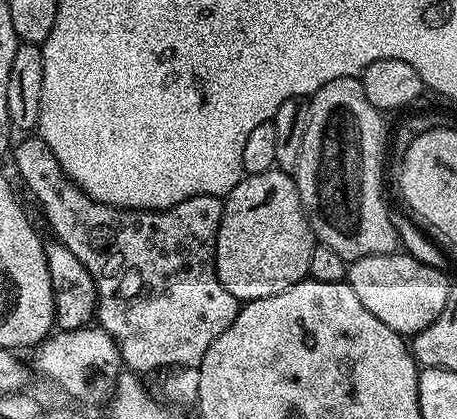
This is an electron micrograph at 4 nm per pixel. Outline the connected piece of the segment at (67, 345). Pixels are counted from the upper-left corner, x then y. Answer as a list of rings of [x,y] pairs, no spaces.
[[[97,324],[50,333],[48,338],[38,343],[32,354],[35,370],[37,365],[39,373],[57,382],[58,388],[77,402],[95,401],[97,386],[105,392],[112,391],[123,366],[117,341]]]

